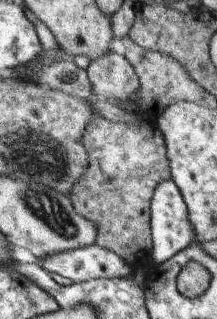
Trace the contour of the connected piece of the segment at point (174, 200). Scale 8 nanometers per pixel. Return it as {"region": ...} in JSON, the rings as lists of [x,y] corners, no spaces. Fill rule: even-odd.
{"region":[[[171,179],[159,182],[154,188],[149,205],[149,228],[153,245],[150,254],[152,259],[150,268],[171,258],[195,240],[194,228],[189,220],[186,204]]]}

